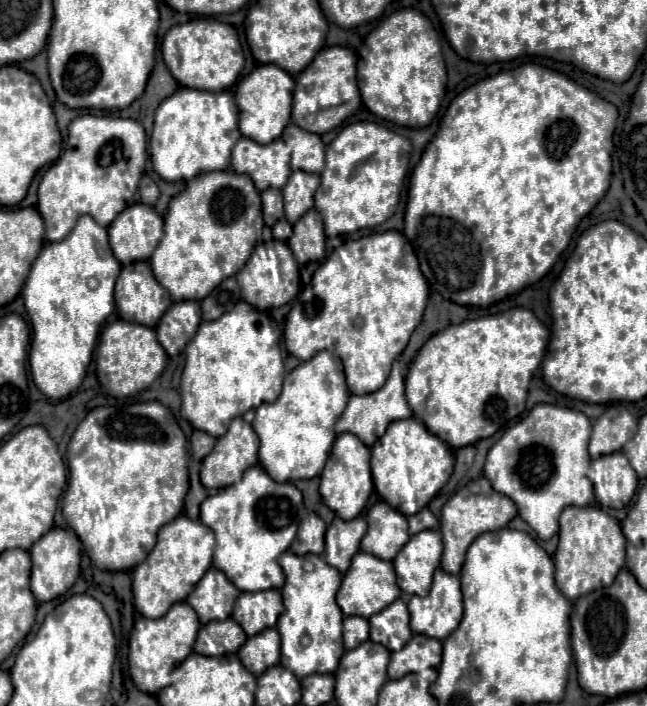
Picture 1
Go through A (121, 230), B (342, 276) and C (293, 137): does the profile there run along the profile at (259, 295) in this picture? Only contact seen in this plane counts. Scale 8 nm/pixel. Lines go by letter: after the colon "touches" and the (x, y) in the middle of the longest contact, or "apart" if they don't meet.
A: apart
B: touches (298, 293)
C: apart

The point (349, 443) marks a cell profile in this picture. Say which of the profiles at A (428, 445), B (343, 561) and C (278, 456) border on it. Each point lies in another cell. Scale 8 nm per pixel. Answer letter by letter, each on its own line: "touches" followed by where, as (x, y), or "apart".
A: touches (370, 470)
B: touches (349, 519)
C: touches (328, 455)

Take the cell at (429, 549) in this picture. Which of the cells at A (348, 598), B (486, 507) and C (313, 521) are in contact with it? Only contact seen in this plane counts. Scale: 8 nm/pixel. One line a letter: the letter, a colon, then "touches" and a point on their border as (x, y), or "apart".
A: touches (396, 579)
B: touches (442, 546)
C: apart

